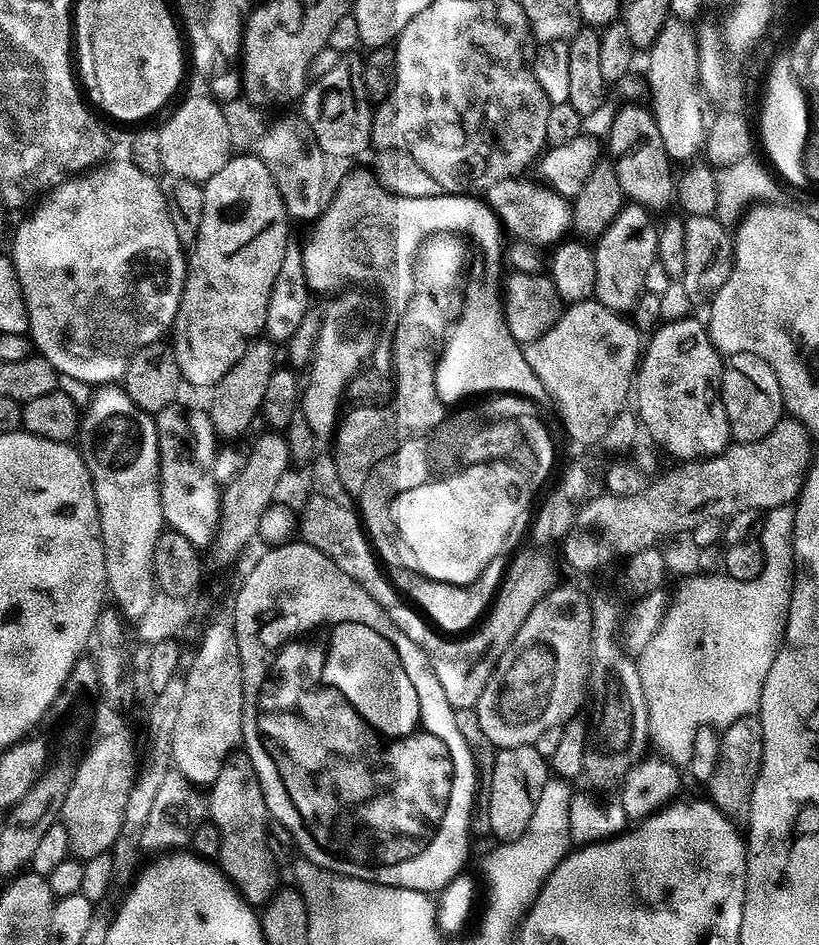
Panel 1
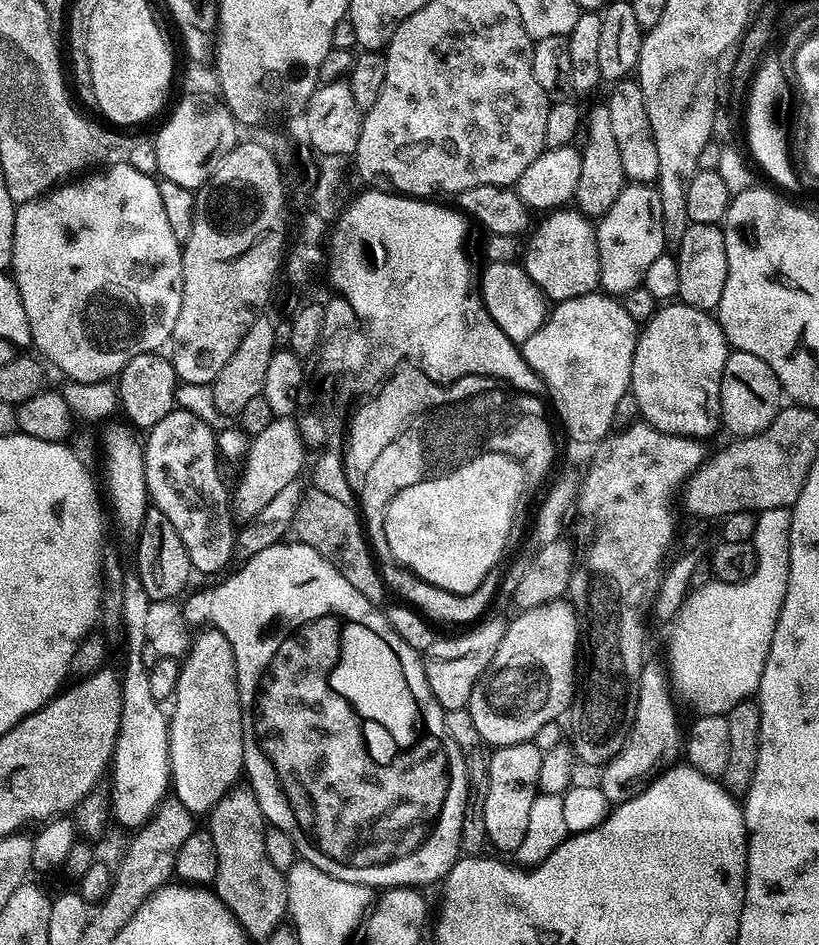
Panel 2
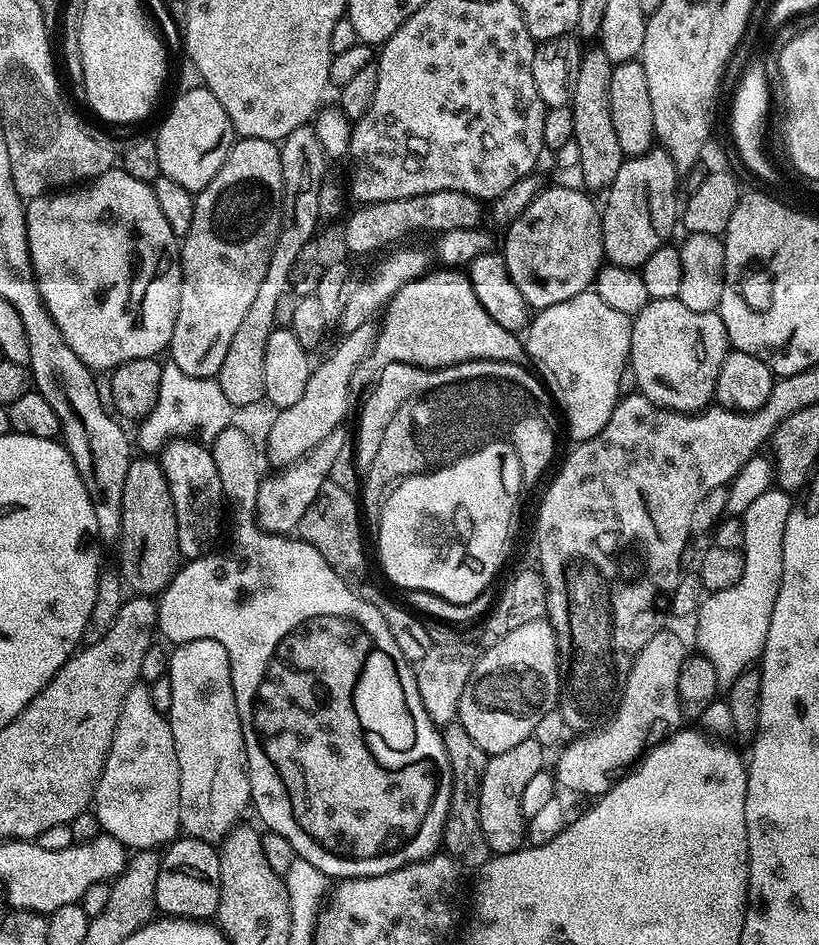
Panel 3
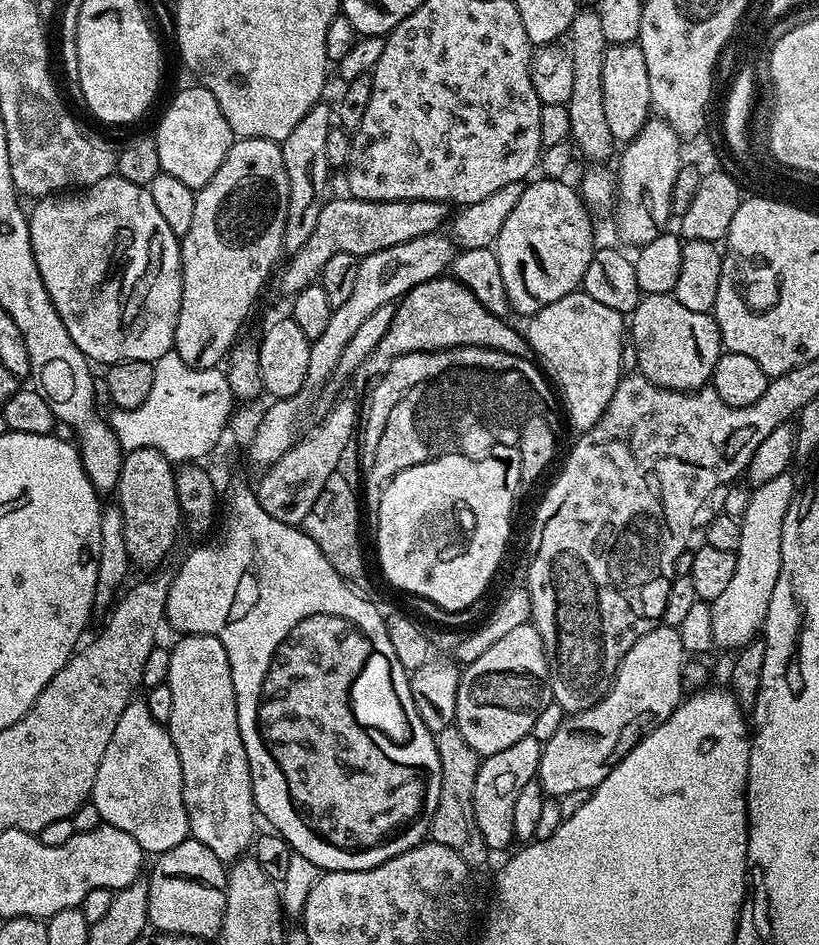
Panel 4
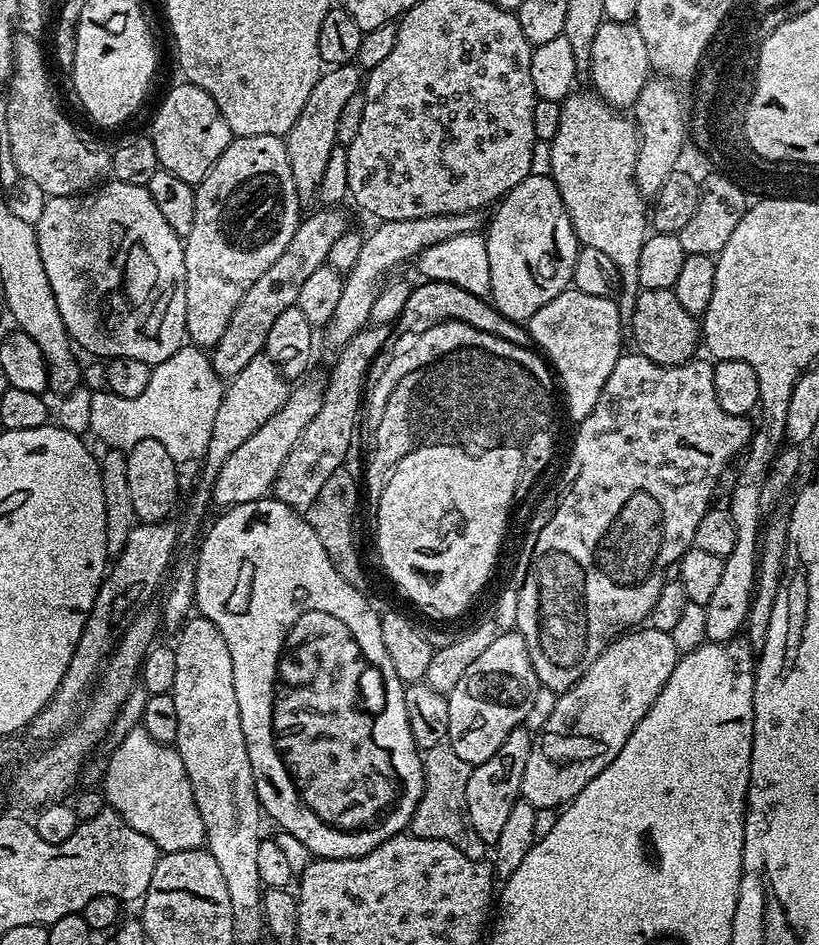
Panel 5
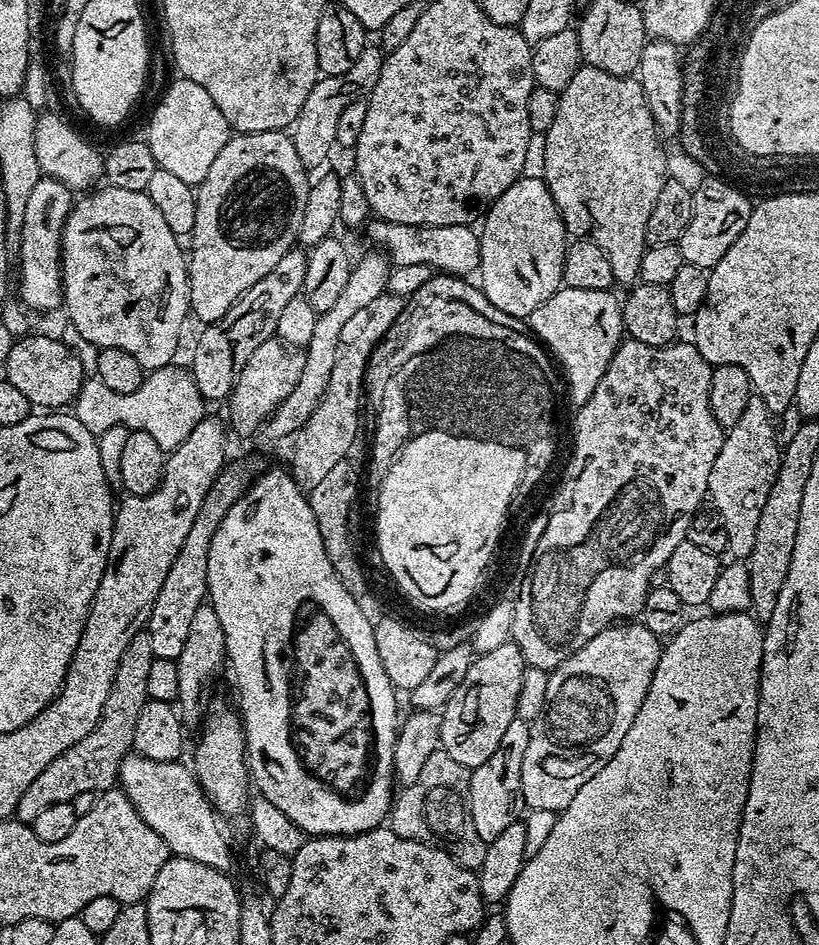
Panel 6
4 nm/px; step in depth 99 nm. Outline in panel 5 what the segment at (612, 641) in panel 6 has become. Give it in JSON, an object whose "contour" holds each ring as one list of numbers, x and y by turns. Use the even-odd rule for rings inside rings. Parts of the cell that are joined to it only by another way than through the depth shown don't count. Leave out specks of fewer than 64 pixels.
{"contour":[[640,626,616,637,604,653,586,670,586,674,573,688,561,692,554,702,554,714,535,737,530,758,526,758,526,774,522,774,521,797,538,808,555,808,567,805,586,787,626,746,630,734,642,722,642,718,654,706,658,694,666,686,678,659,671,632,663,632,651,626]]}

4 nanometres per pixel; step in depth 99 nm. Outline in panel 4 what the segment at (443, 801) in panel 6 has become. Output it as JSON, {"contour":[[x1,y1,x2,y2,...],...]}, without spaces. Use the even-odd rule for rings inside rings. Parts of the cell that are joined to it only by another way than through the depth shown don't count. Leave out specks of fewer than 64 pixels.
{"contour":[[454,726,435,733,435,737,436,749,443,758,444,769,442,770,442,790,438,794,438,810,434,810,430,829,430,840,433,844,450,846,450,850,454,850,454,854,458,854,458,858,462,858,462,862,466,862,469,868,479,870,490,859,486,842,482,842,482,830,478,830,478,822,474,822,474,778,478,778,480,760,474,755,472,747,467,745,466,738,462,738,462,734]]}

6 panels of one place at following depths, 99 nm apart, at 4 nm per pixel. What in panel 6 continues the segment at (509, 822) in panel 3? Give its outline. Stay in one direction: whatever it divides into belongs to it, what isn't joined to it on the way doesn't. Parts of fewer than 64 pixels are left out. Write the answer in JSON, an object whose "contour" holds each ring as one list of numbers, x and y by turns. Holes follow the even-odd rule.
{"contour":[[515,719,506,726,502,734,502,742,498,742,498,750,482,762,482,766,471,769,468,777,468,812,474,822,474,830,478,830,478,838,486,843,494,842,498,834,506,826,518,820,516,803,521,803,520,783,522,782,522,758,526,758,526,745,530,743,529,721]]}

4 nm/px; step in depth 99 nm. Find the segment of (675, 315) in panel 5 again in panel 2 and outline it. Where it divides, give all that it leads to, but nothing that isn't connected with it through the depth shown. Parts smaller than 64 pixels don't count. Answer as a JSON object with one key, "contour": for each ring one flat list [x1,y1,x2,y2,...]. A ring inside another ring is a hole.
{"contour":[[668,302,657,307,655,314,643,321,636,338,634,362,632,363,631,399,636,399,636,408,641,412,643,423,650,424,668,434,705,438,721,427,720,383,722,370,730,351,728,340,719,319,712,312,703,312,694,306]]}

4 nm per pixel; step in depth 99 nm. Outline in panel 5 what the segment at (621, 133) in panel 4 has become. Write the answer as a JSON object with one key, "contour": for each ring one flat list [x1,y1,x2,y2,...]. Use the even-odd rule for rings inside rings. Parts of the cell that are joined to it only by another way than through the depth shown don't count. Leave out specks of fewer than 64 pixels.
{"contour":[[609,19,598,26,598,34,594,36,594,46,590,50,590,64,591,87,596,95,617,110,628,110,635,105,638,94,642,94,642,86,646,86,653,71,646,41,642,39,636,23]]}

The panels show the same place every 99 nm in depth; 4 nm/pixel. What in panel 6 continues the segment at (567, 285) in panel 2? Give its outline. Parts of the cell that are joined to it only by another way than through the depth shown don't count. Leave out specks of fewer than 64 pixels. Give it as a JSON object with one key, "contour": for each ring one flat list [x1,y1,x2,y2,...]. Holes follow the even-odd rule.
{"contour":[[521,175,492,203,483,220,484,229,481,227,478,232,478,284,498,310,517,318,527,318,564,282,562,266,570,240,564,231,558,206,543,180]]}

